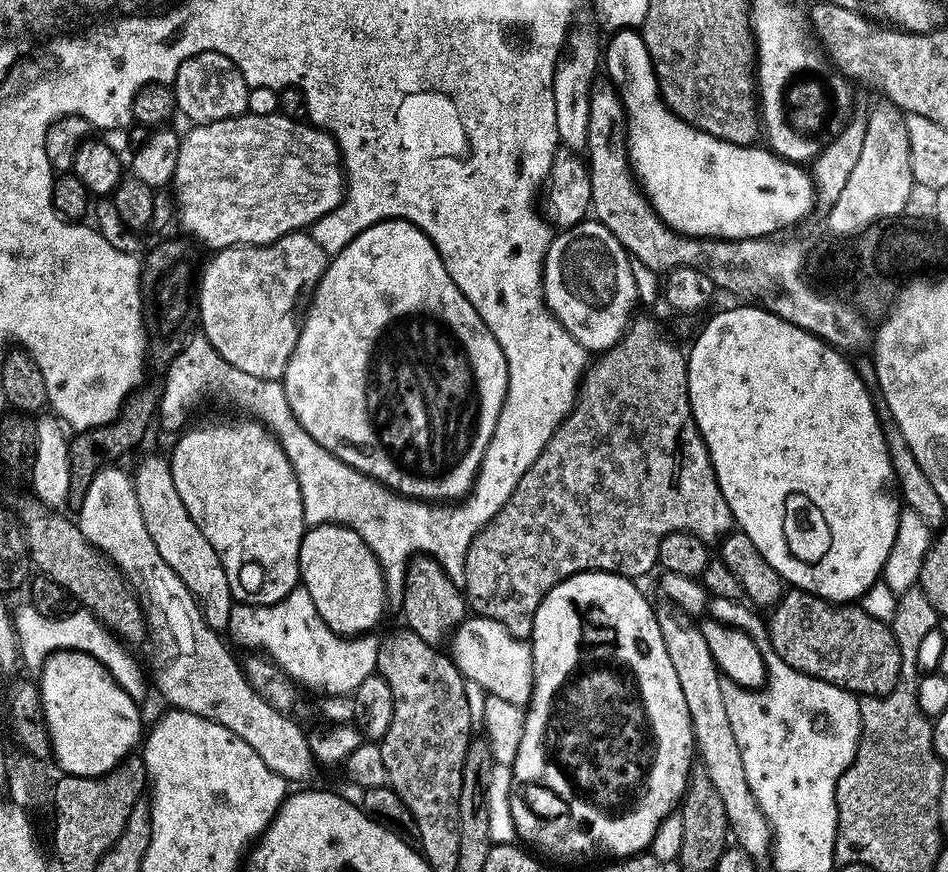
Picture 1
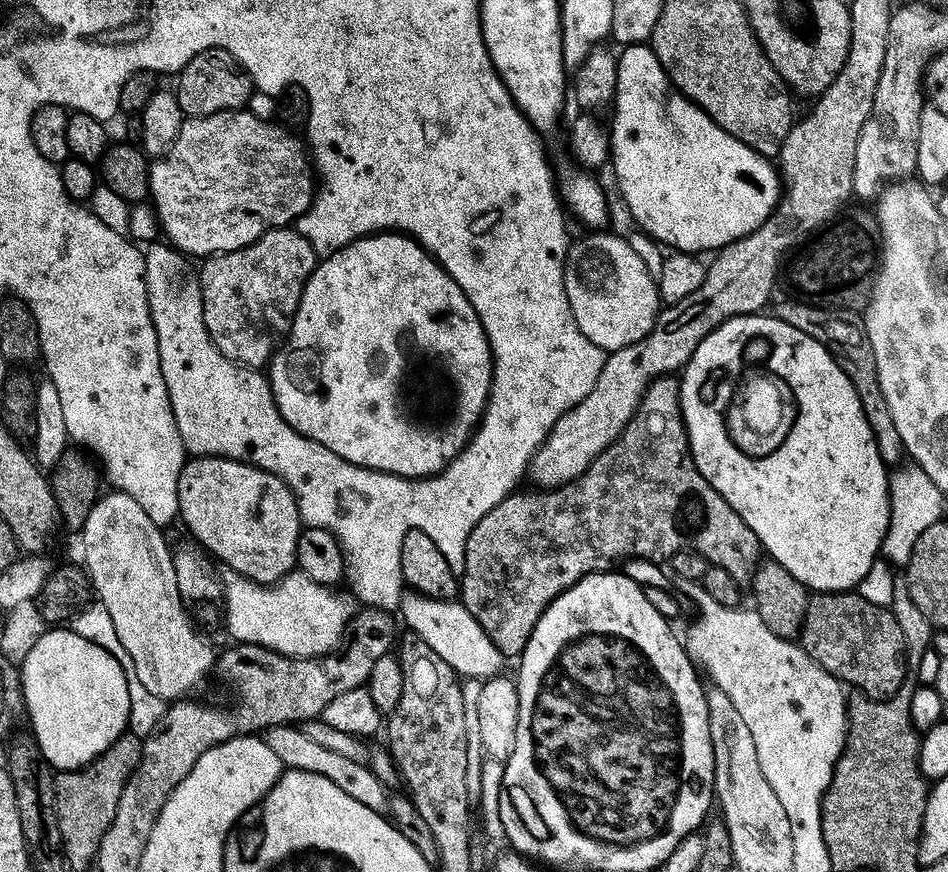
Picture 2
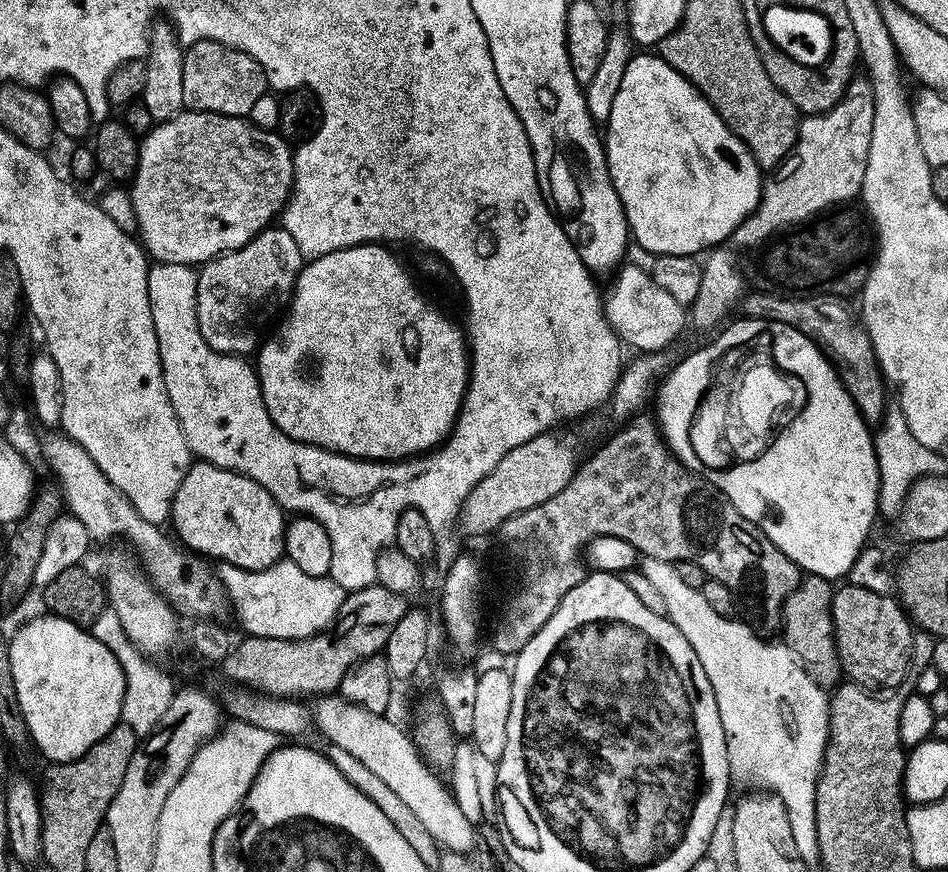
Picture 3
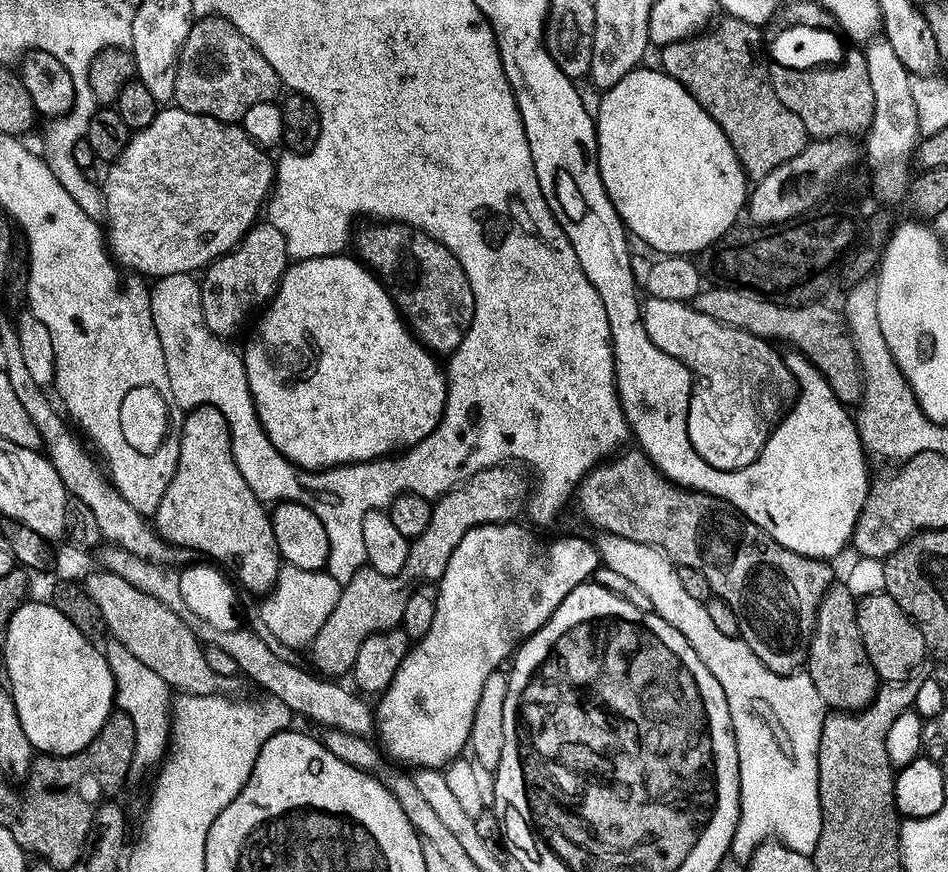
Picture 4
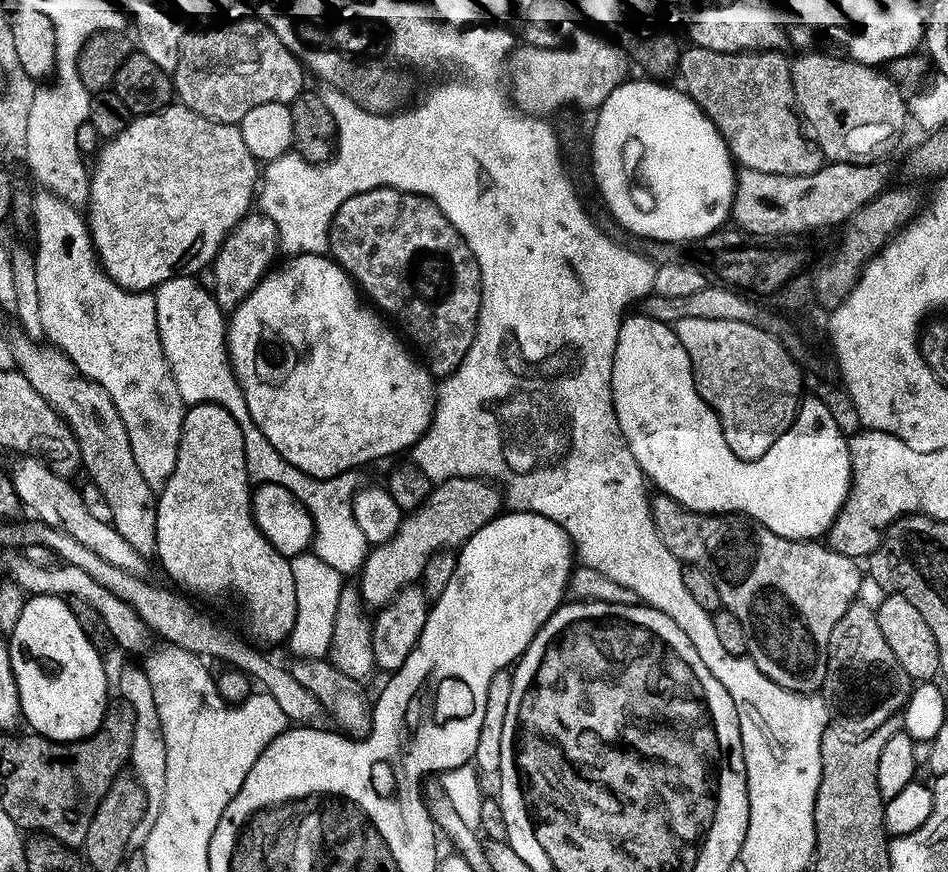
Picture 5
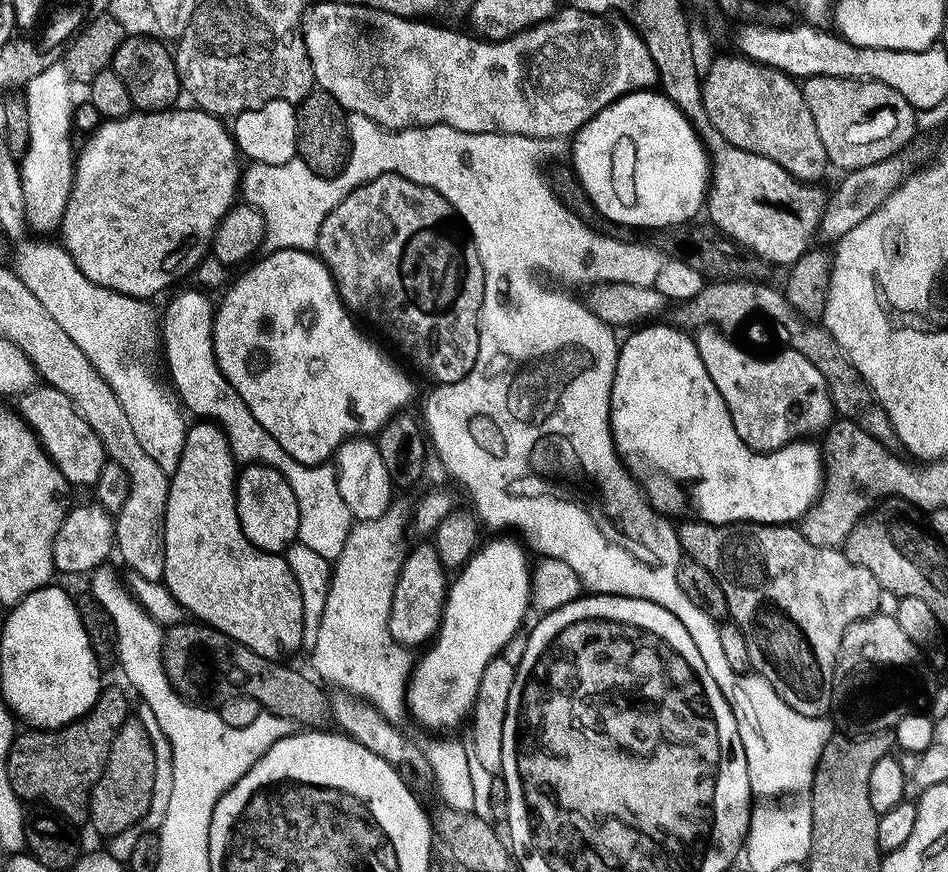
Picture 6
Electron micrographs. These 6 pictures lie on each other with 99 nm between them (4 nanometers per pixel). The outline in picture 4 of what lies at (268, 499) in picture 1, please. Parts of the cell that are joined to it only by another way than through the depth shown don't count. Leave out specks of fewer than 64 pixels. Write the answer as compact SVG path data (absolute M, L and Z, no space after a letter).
M201 404L183 417L176 473L158 503L154 528L169 544L192 548L223 566L252 592L267 594L276 584L282 561L274 542L272 517L246 486L246 478L238 474L226 418L209 404Z

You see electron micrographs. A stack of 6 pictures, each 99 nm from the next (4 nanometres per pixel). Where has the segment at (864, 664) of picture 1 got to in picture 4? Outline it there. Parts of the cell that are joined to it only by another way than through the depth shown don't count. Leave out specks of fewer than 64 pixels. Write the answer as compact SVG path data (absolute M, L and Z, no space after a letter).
M885 591L857 599L856 621L864 643L864 653L881 681L902 681L921 667L920 663L926 657L922 630L918 630L916 623L905 614L902 606L898 606L894 598Z

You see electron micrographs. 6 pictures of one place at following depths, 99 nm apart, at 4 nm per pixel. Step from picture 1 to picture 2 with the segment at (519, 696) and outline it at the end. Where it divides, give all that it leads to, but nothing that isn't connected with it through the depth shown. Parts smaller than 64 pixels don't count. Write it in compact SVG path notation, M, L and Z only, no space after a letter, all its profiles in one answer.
M408 590L400 597L398 616L402 624L404 619L403 627L426 642L460 678L501 675L503 668L500 667L506 664L506 657L498 650L498 646L494 646L494 642L490 642L490 638L486 638L486 630L482 630L482 626L474 622L474 614L470 614L470 610L466 610L455 599L435 600L420 592Z

